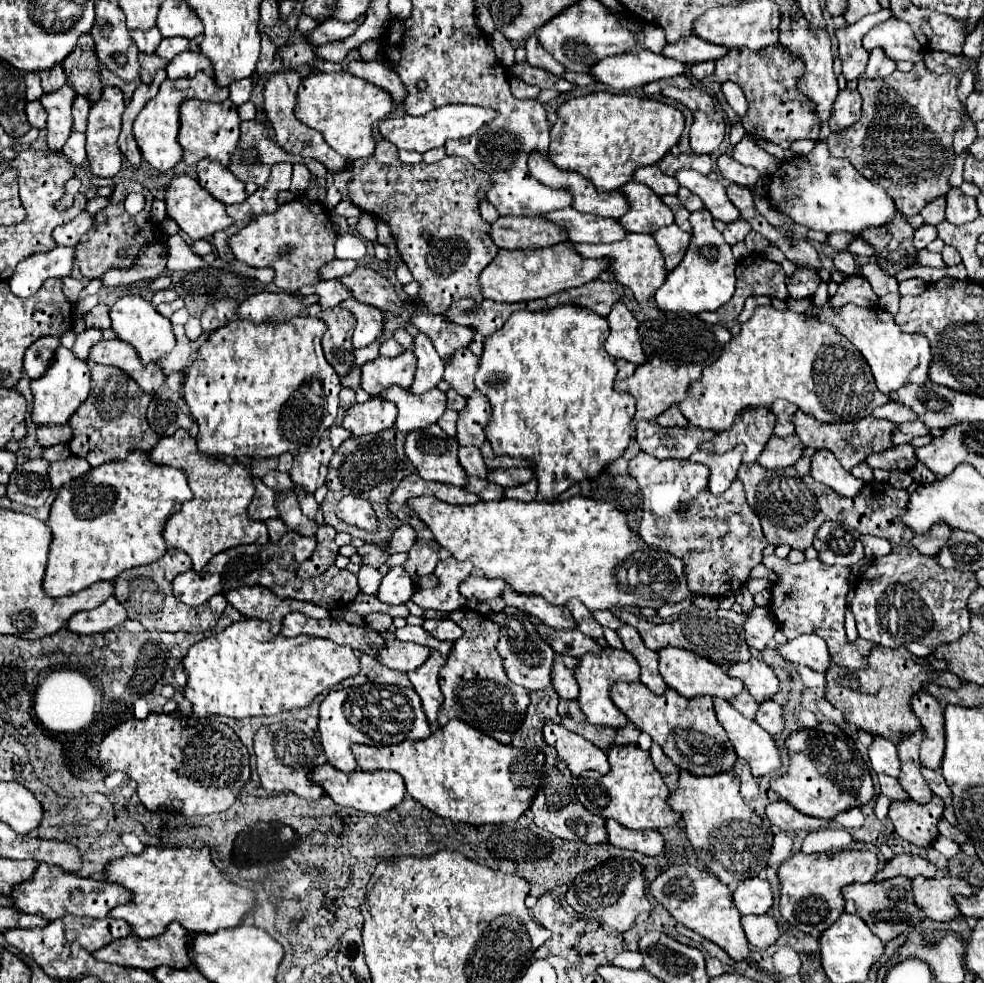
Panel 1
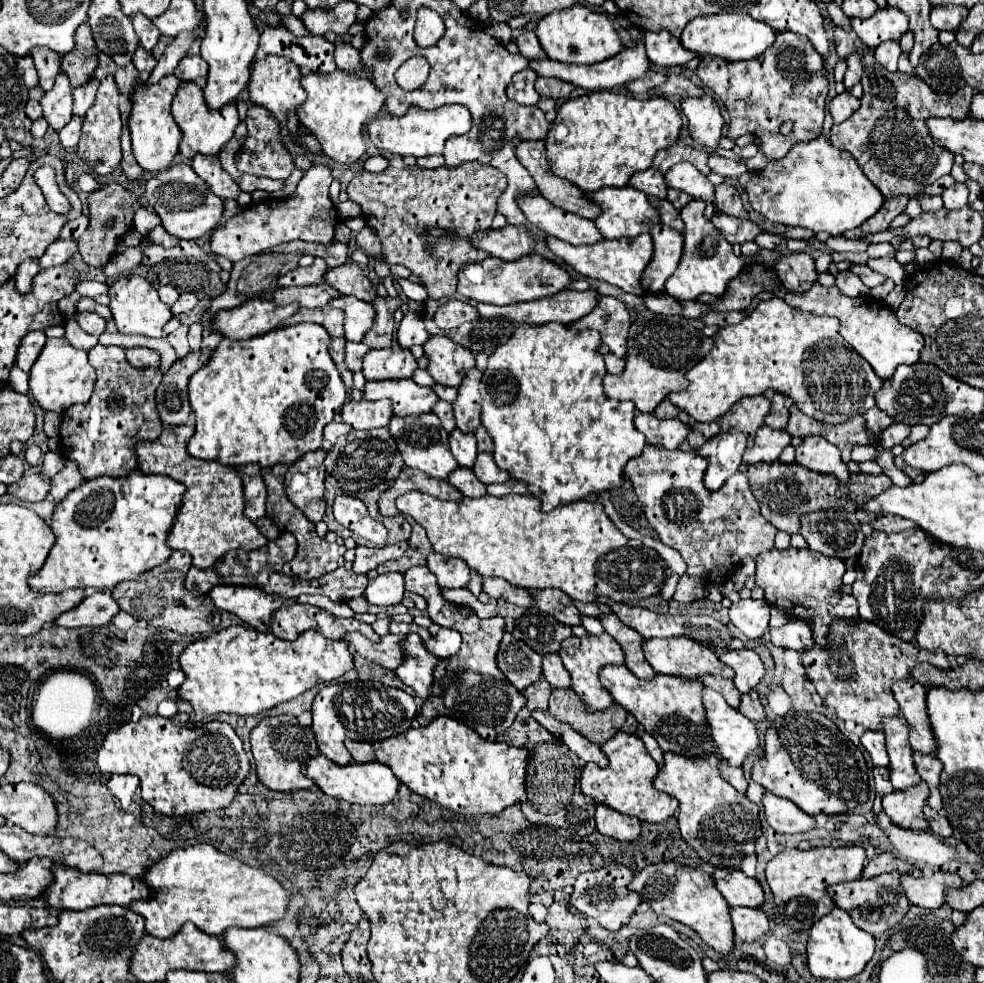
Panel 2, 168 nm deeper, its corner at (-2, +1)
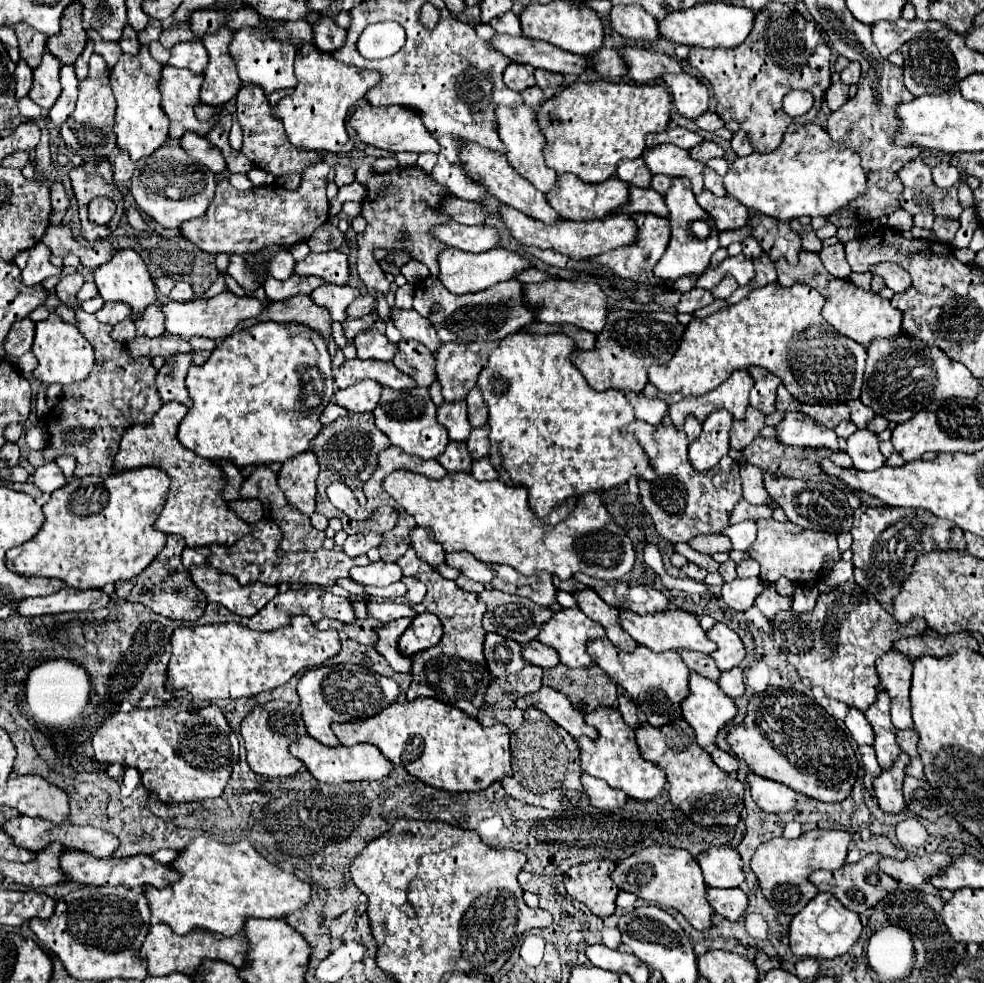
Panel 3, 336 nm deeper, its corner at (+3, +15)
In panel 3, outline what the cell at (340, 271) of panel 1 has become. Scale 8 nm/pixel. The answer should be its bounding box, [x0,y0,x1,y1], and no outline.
[266,250,296,280]

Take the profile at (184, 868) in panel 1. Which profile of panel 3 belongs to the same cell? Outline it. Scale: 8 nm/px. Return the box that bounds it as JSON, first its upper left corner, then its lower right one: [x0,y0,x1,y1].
[146,836,312,936]

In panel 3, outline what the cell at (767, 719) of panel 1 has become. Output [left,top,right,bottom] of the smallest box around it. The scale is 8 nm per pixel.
[718,668,744,698]

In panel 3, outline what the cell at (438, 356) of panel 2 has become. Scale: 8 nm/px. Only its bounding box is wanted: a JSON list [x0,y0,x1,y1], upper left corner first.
[390,306,442,354]

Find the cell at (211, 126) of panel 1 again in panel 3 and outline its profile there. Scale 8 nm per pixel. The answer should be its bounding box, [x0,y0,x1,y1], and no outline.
[160,66,212,140]

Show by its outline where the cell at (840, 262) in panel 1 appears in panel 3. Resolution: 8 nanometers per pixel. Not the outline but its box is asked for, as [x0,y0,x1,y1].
[870,262,912,292]

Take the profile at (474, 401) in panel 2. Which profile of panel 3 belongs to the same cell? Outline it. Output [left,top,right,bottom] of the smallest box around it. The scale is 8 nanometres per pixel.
[436,342,482,402]

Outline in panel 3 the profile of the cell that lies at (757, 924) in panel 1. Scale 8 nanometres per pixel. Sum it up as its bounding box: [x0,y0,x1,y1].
[706,888,748,922]

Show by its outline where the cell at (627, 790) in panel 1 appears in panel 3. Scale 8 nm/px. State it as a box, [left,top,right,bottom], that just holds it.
[578,706,666,800]

